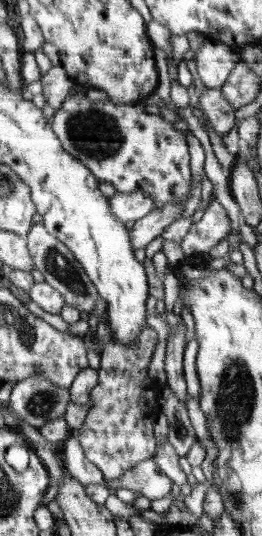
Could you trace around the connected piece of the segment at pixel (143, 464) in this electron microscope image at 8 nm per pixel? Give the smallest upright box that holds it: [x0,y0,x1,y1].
[105,457,172,500]

